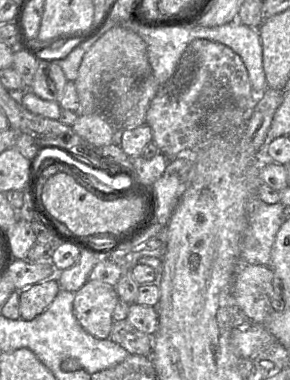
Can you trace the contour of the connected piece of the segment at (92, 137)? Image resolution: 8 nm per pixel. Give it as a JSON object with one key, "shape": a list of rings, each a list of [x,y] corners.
{"shape":[[[79,114],[72,129],[93,146],[106,146],[113,142],[121,146],[121,132],[123,130],[116,130],[104,116]]]}

